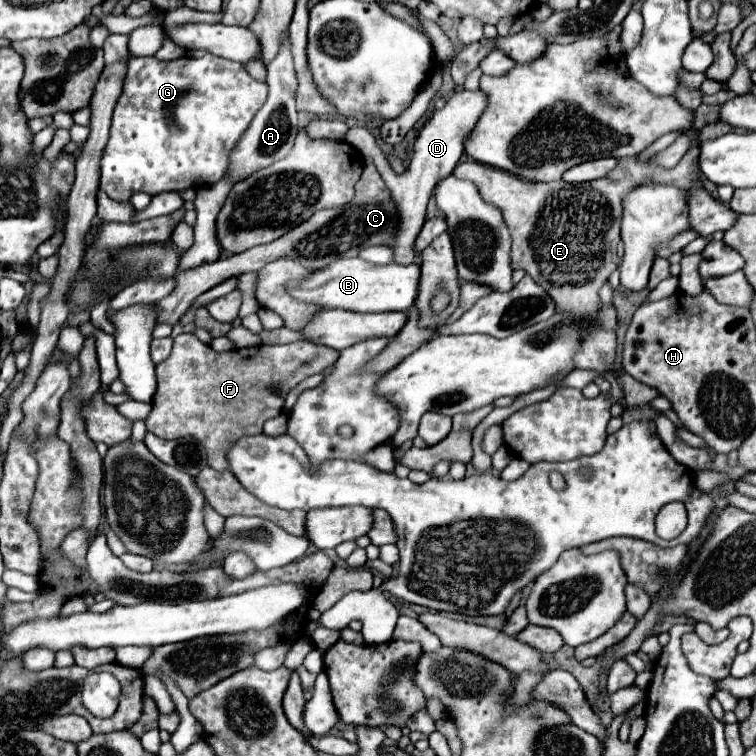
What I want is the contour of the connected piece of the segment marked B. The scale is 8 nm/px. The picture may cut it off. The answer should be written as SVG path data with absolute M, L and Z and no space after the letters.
M349 258L349 260L337 260L333 262L333 266L313 272L305 282L291 282L289 294L297 300L305 300L323 308L343 308L355 312L409 310L417 298L419 278L421 278L421 268L417 264L375 266L361 258Z

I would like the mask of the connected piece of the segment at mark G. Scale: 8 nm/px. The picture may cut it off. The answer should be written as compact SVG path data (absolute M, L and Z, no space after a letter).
M209 52L203 58L183 56L183 58L169 60L169 62L161 62L157 58L135 58L133 56L129 60L123 92L117 100L115 110L113 110L109 142L105 146L105 154L101 156L101 188L107 192L109 198L113 198L117 202L129 202L129 198L135 192L147 192L147 194L155 196L155 194L161 194L161 192L167 192L167 190L181 192L181 190L187 190L187 188L201 188L201 186L217 182L225 174L225 166L229 166L229 150L233 150L233 146L237 146L237 138L241 138L241 132L245 132L249 128L253 114L265 104L265 98L267 98L267 86L257 82L255 78L251 78L243 64L233 62L233 60L225 60L225 58L209 54Z

